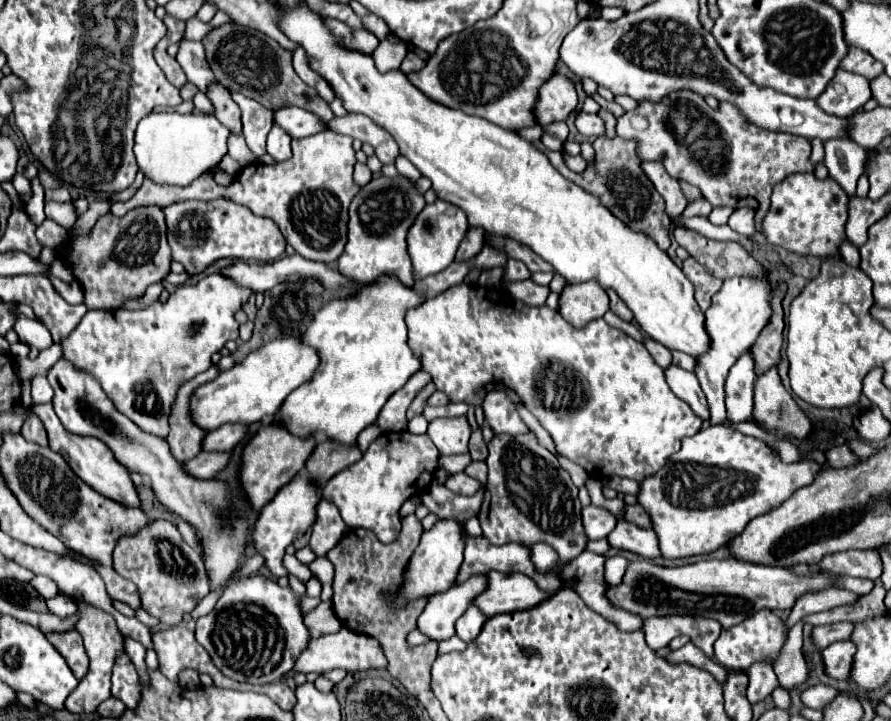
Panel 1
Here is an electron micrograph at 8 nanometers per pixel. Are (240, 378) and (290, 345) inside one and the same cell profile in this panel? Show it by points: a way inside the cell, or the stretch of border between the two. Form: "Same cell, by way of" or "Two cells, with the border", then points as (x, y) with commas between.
Same cell, by way of (267, 367)

